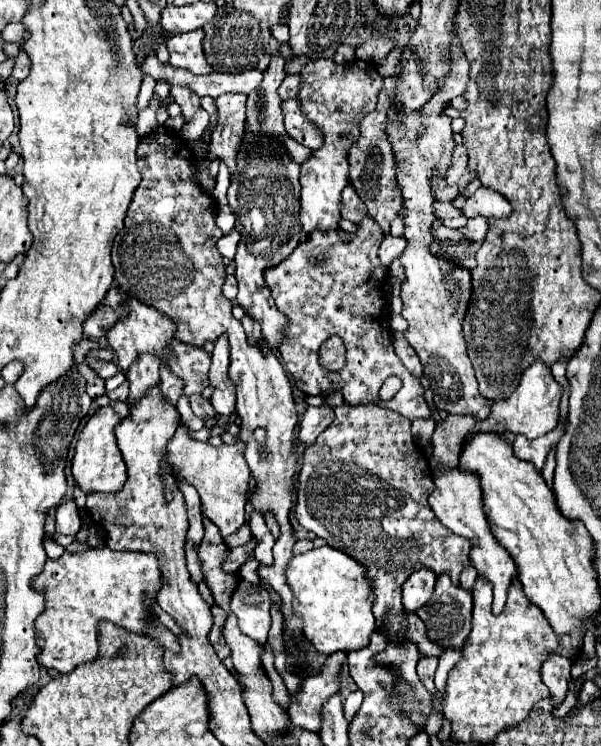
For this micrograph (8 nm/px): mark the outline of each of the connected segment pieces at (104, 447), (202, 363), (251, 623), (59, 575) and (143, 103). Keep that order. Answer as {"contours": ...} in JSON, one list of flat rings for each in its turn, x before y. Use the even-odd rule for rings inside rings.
{"contours":[[[111,401,107,407,97,409,87,425,83,427,79,441,75,445,75,453,71,459,71,473,73,479,77,483,77,487,83,493,115,493,121,491,125,481,127,481,127,467,125,461,121,459,121,451,115,443,115,425,125,419,125,415,129,415,129,405,127,403,119,403,119,401]],[[177,339,169,343,169,369,185,381,185,393,201,393,209,385,209,361,211,357,197,347,189,347]],[[241,579,231,595,231,611,237,617,241,633,249,635,253,641,263,645,267,641,267,633,271,627,269,615,269,593,253,583]],[[95,547,85,553,63,553,57,561,47,559,43,573,33,581,33,589,43,589,45,595,45,611,35,623,39,631,37,643,41,647,39,665,69,673,77,665,93,661,99,655,97,623,103,619,143,633,151,615,145,603,157,595,159,587,161,573,157,557,149,553]],[[144,75,137,99,137,110,140,112,148,105,149,99,154,93,156,80,150,75]]]}

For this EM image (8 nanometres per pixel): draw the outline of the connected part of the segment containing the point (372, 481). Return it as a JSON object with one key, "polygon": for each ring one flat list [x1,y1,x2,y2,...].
{"polygon":[[343,403,341,407,335,409,333,423,319,435,317,443,313,447,307,447,303,453,299,481,297,481,297,505,295,505,295,517,307,531,313,531,317,537,323,537,329,547,347,553,359,565,365,567,367,579,375,593,373,615,379,621,381,629,385,625,385,615,389,621,389,631,383,629,383,633,389,637,391,643,383,653,377,655,377,659,385,661,387,665,399,671,401,683,397,685,397,691,401,695,401,705,405,707,405,713,419,727,425,725,425,719,431,713,431,699,429,691,423,687,415,671,417,661,421,657,415,643,411,641,407,641,405,645,397,643,397,633,405,627,401,583,405,583,405,579,421,567,429,567,437,575,449,573,453,583,457,583,463,567,469,561,469,551,471,551,469,539,453,535,451,531,441,527,439,519,433,515,427,503,429,491,433,491,433,481,429,477,429,461,423,449,417,447,411,439,411,421,375,403,365,403,365,405]]}

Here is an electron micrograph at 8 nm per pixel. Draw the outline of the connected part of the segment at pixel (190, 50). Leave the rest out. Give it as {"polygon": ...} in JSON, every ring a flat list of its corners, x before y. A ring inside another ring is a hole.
{"polygon":[[203,29,185,33,185,35,173,35,167,39,167,47,171,53,169,63,173,67,181,67,191,71,193,75,209,75,213,73,213,67,205,59,203,53]]}

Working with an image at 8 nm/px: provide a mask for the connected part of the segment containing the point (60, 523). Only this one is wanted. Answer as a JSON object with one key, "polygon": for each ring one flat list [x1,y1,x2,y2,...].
{"polygon":[[69,499,57,507,55,529,57,529,57,533,63,533,63,535,75,535,81,529,79,509,73,499]]}

